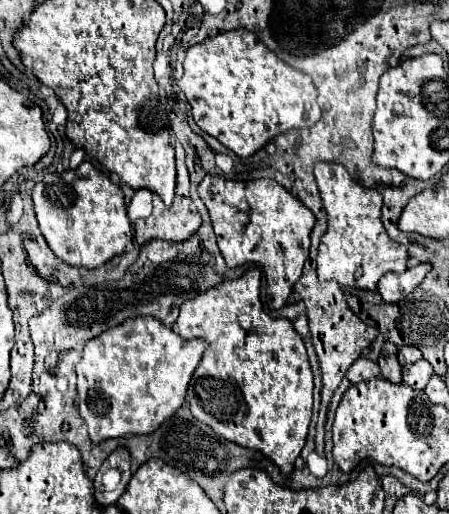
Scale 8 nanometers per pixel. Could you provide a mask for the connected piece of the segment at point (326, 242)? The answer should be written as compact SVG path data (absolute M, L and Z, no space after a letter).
M314 163L314 177L318 183L322 207L326 209L328 229L322 235L316 259L320 281L336 281L342 287L356 287L376 291L378 279L388 273L402 273L406 269L408 251L404 245L392 241L380 221L382 195L376 189L366 189L354 181L340 163Z

